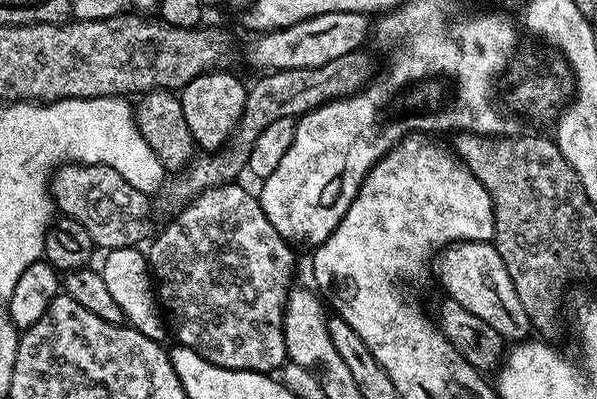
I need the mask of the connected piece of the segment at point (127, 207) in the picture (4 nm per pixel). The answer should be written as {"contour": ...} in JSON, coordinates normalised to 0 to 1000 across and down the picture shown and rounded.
{"contour":[[[112,409],[90,431],[84,489],[92,521],[109,546],[134,554],[134,564],[147,574],[159,622],[193,629],[236,612],[236,599],[253,586],[253,491],[214,464],[214,454],[186,419],[166,409]]]}

